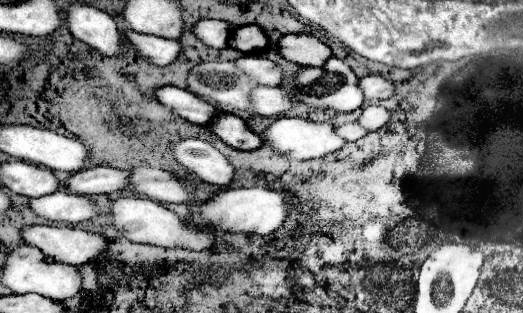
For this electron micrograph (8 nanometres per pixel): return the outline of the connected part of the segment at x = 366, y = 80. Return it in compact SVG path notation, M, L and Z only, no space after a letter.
M376 74L362 76L358 80L358 88L362 90L366 100L382 100L382 98L390 98L394 94L394 84Z

